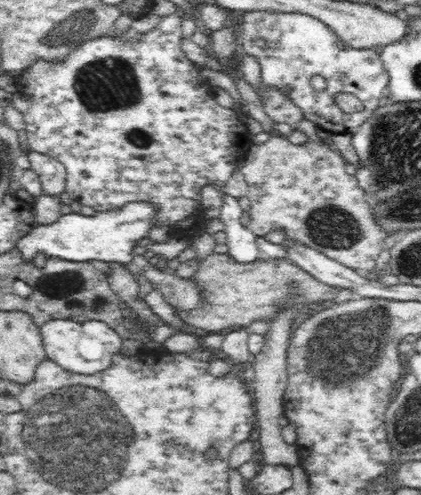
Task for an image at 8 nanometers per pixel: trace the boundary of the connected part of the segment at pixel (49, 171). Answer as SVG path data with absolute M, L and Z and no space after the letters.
M34 151L28 152L30 168L33 169L41 181L45 195L51 195L58 198L62 192L65 192L66 168L57 159L51 158L46 154L39 154Z

